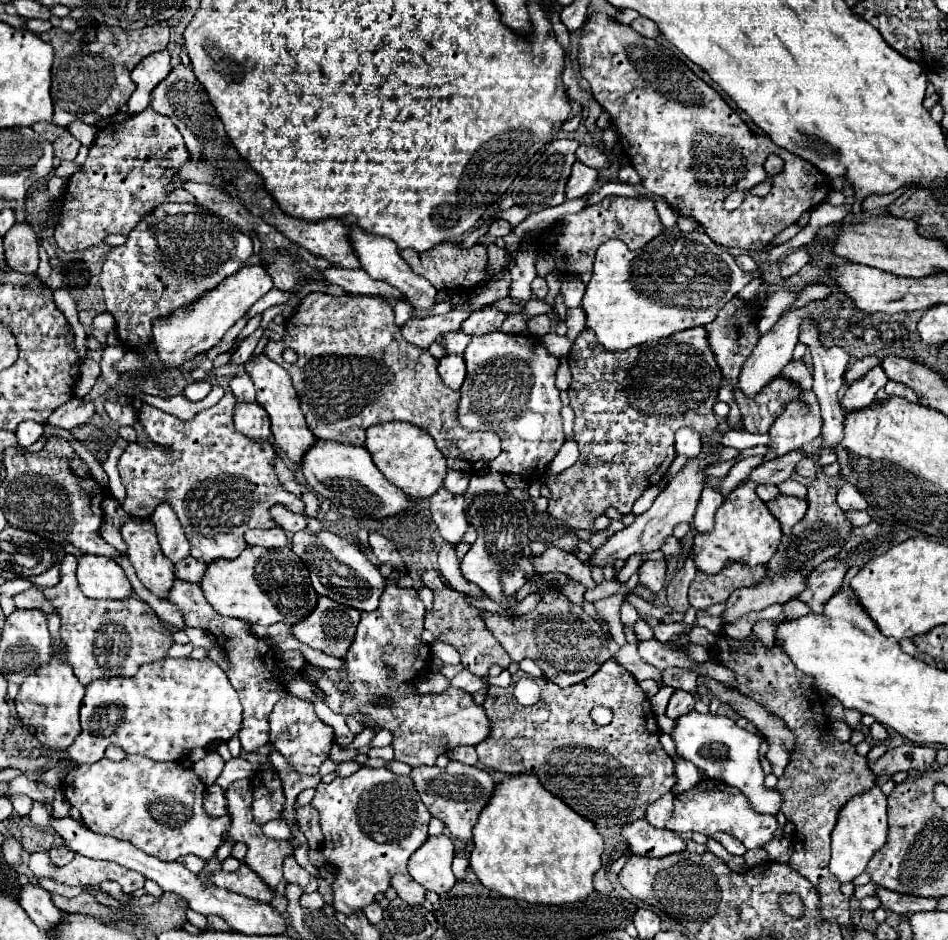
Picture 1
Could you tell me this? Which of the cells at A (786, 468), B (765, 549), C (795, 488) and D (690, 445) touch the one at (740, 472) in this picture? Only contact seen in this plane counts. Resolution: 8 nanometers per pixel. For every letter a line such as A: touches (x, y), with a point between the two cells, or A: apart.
A: touches (751, 471)
B: touches (733, 488)
C: apart
D: apart

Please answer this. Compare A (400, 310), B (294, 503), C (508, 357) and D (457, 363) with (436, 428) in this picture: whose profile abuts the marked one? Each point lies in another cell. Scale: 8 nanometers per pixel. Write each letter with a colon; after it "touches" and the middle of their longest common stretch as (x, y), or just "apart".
A: touches (394, 318)
B: apart
C: touches (478, 430)
D: touches (443, 380)

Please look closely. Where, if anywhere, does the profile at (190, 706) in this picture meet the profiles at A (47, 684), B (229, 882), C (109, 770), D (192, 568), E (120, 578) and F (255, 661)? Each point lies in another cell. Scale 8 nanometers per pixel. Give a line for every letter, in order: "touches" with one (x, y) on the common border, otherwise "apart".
A: touches (79, 721)
B: apart
C: touches (153, 759)
D: apart
E: apart
F: touches (238, 698)

